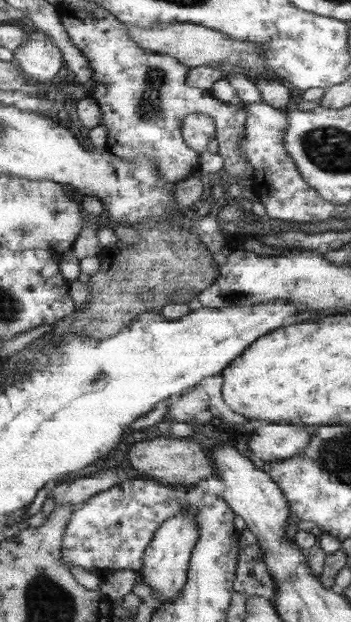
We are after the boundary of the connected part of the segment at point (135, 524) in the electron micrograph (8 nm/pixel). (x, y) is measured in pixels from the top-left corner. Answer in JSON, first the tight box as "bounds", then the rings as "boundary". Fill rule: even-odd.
{"bounds":[63,479,182,579],"boundary":[[[124,479],[109,491],[101,492],[77,508],[77,515],[66,526],[63,560],[96,574],[100,579],[120,570],[139,572],[144,552],[159,527],[182,512],[177,487],[153,479]]]}

